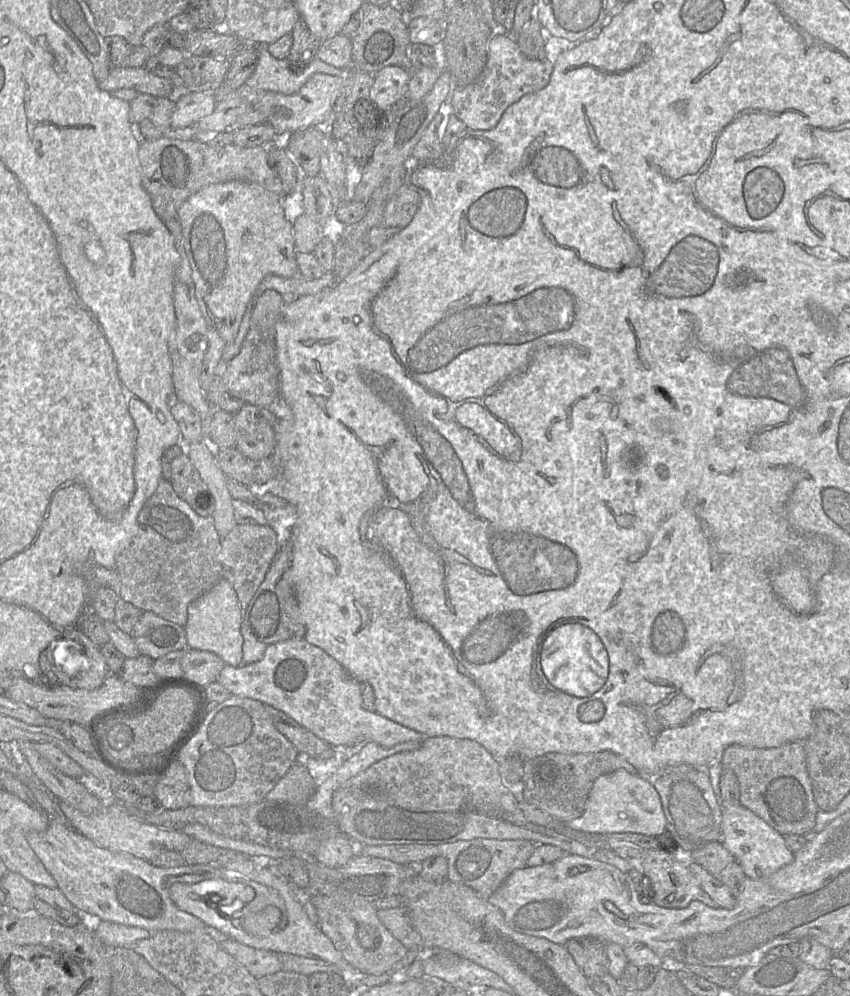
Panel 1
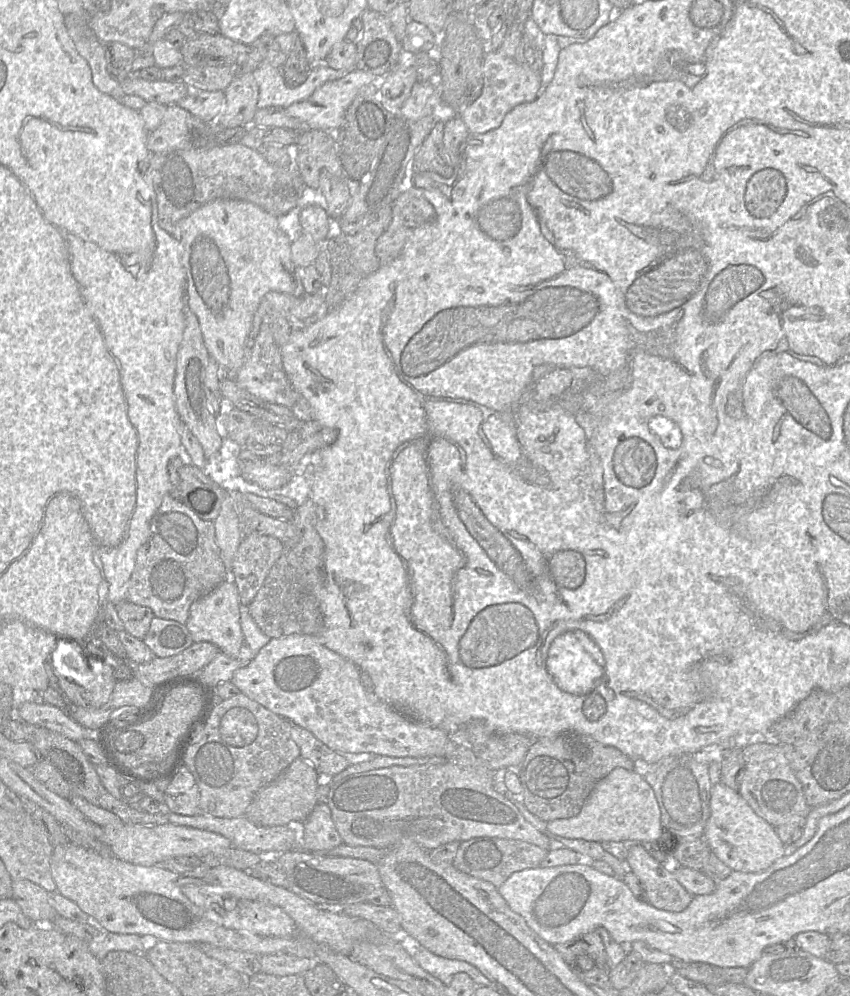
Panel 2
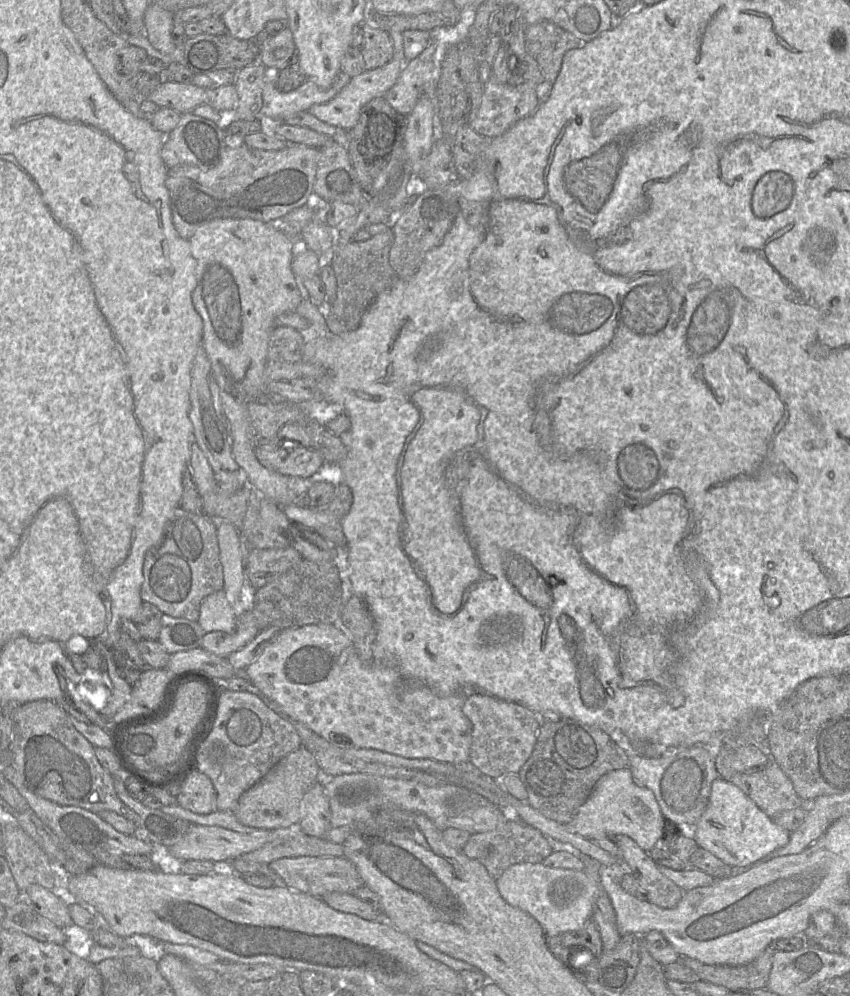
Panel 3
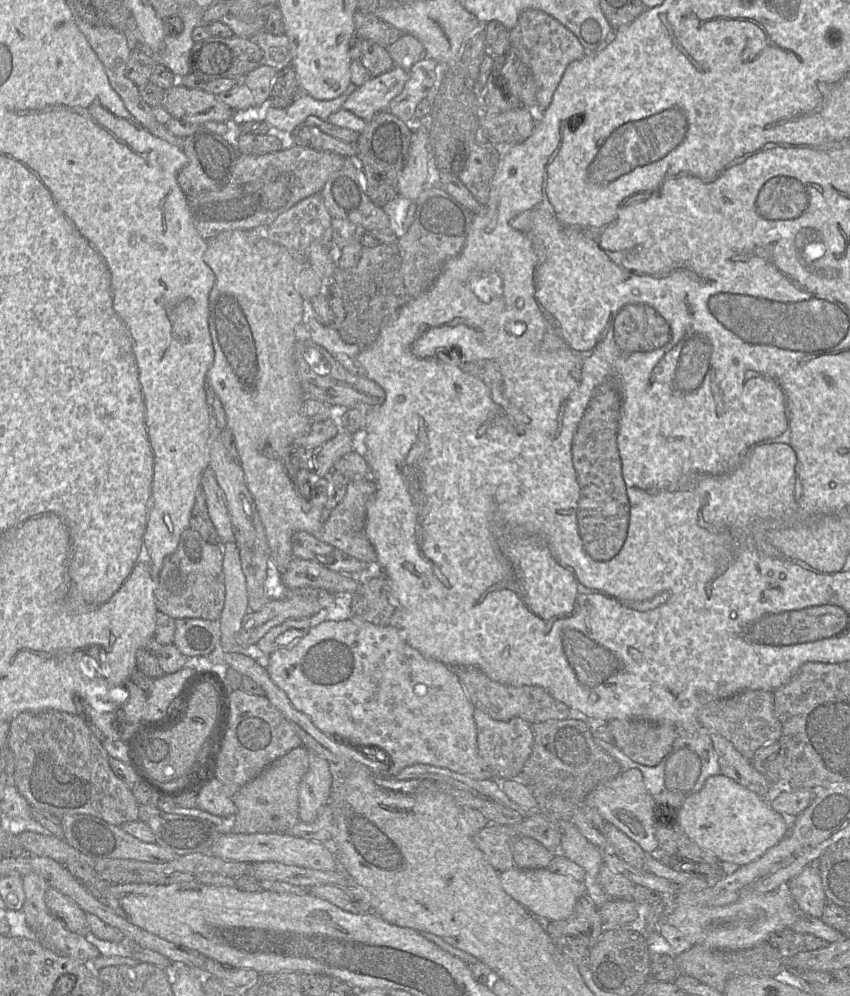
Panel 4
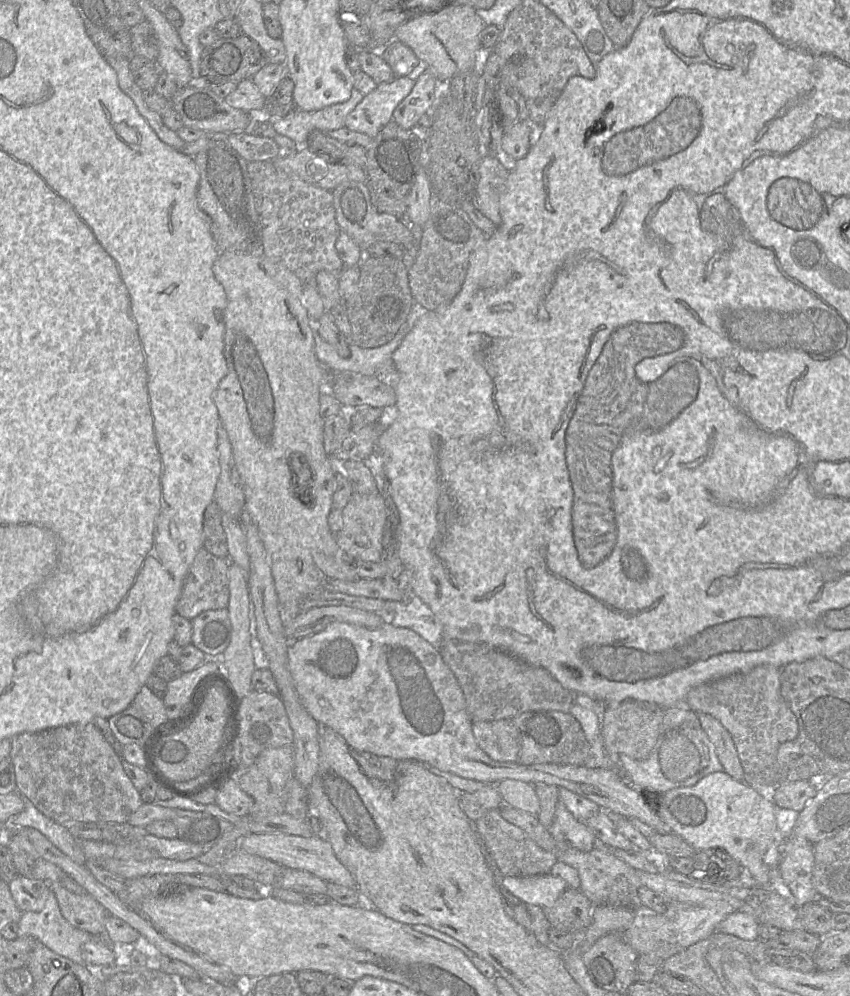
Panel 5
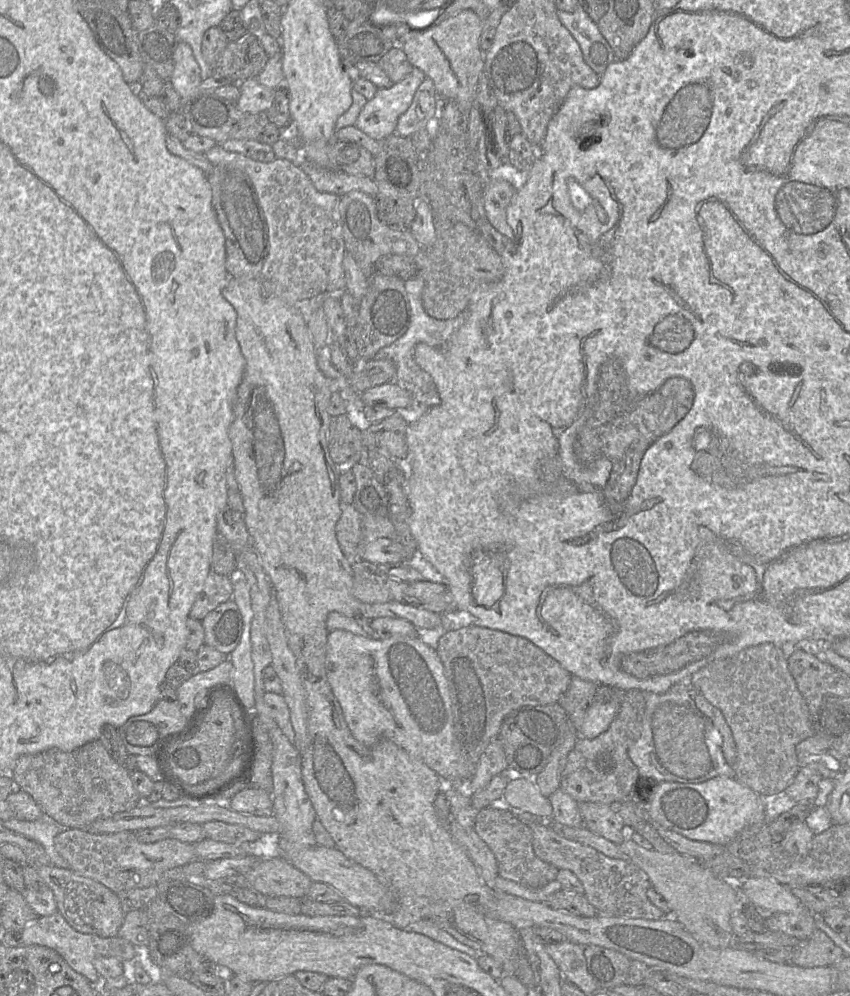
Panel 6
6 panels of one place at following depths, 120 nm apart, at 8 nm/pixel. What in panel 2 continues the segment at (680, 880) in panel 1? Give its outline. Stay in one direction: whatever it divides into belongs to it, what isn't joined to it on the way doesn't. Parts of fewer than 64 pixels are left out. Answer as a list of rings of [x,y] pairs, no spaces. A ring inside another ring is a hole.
[[[640,843],[628,847],[625,861],[643,884],[647,903],[671,912],[681,912],[689,906],[693,896]]]

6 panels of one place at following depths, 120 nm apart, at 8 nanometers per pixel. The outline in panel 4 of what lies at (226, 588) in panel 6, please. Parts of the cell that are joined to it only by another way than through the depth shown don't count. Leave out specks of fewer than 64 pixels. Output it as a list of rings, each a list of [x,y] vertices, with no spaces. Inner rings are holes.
[[[193,528],[185,529],[176,550],[164,558],[154,591],[158,611],[174,619],[219,620],[225,602],[223,556],[222,544],[210,544]]]

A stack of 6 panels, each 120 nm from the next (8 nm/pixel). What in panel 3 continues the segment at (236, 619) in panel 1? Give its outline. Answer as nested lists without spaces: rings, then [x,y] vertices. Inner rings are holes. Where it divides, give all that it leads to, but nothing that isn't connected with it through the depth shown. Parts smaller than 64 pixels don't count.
[[[223,589],[202,600],[198,623],[206,633],[212,631],[231,633],[235,630],[236,615]]]

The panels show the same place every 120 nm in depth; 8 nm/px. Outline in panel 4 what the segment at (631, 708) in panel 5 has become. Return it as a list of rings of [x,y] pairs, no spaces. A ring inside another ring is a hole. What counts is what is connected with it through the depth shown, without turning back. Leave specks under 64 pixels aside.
[[[613,719],[607,722],[613,743],[633,761],[656,766],[671,750],[674,740],[683,732],[671,723],[654,723],[646,720]]]

